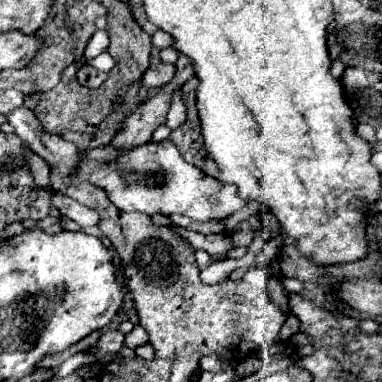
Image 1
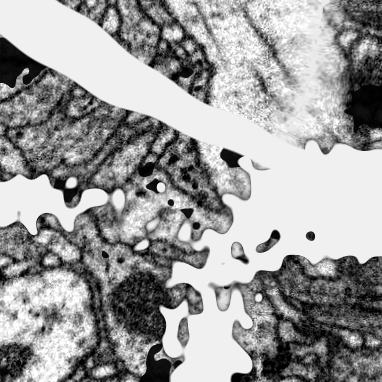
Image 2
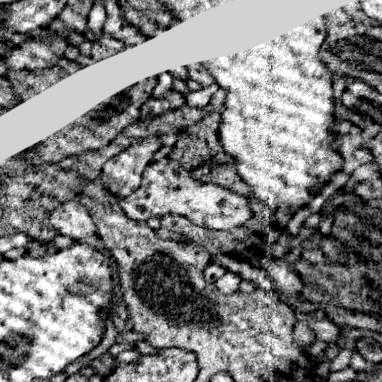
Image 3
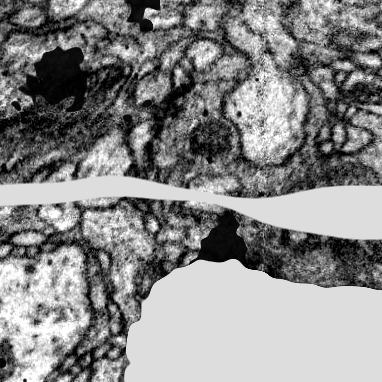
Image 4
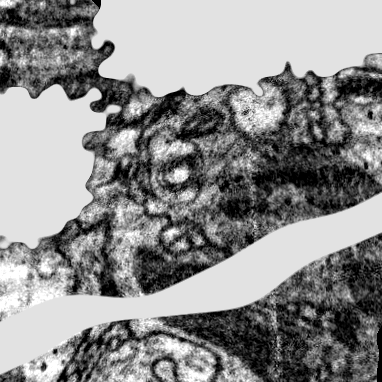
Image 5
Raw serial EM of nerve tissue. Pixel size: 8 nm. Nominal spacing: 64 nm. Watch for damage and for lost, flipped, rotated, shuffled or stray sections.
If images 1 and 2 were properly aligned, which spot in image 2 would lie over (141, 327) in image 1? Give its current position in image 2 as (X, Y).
(124, 369)

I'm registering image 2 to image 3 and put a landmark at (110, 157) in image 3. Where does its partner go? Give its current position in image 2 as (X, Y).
(91, 172)

